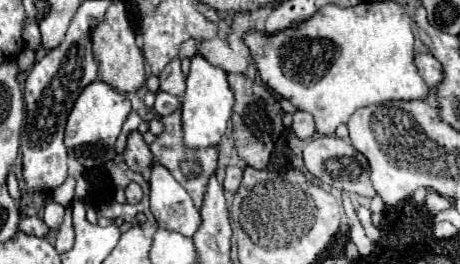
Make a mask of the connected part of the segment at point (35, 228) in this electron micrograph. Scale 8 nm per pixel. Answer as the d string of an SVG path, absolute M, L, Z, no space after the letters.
M23 217L21 223L19 223L19 227L21 227L23 233L35 235L35 237L45 237L49 233L49 227L39 217Z

